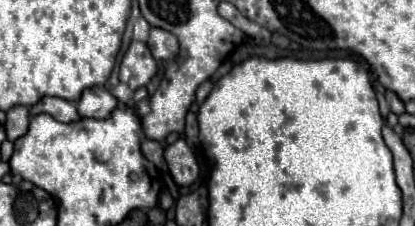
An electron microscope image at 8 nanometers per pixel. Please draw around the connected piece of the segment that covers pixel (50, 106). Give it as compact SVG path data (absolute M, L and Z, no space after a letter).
M46 96L42 98L36 106L32 106L32 116L34 114L52 114L52 118L56 118L58 122L76 122L76 118L80 118L80 114L76 114L76 104L62 100L62 98L52 98Z

